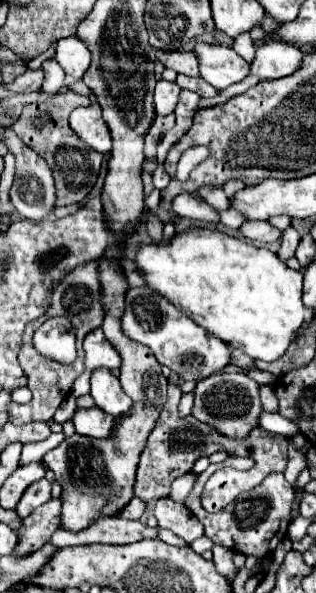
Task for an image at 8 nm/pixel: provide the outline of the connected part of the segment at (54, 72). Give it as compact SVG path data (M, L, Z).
M49 58L49 60L43 62L43 70L45 70L45 82L43 82L43 86L41 86L39 92L47 94L51 98L51 96L55 96L61 90L63 80L65 80L65 72L63 72L63 68L59 68L55 64L53 58Z

